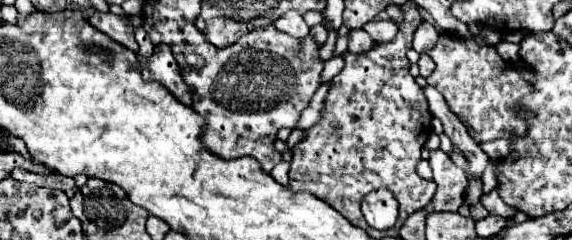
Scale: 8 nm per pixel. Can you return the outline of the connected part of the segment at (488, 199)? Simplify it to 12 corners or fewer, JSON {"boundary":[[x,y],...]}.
{"boundary":[[498,189],[480,197],[482,203],[494,215],[510,215],[516,209],[500,201]]}

